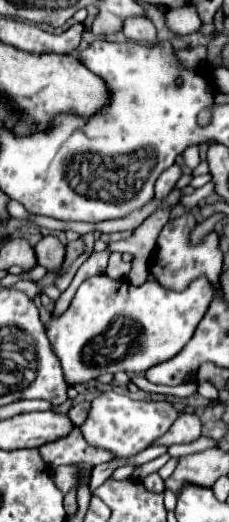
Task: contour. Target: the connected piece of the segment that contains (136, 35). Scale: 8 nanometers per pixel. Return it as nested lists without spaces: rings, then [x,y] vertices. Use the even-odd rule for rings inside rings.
[[[128,18],[124,22],[124,36],[134,42],[144,42],[144,44],[156,44],[156,28],[148,18]]]

